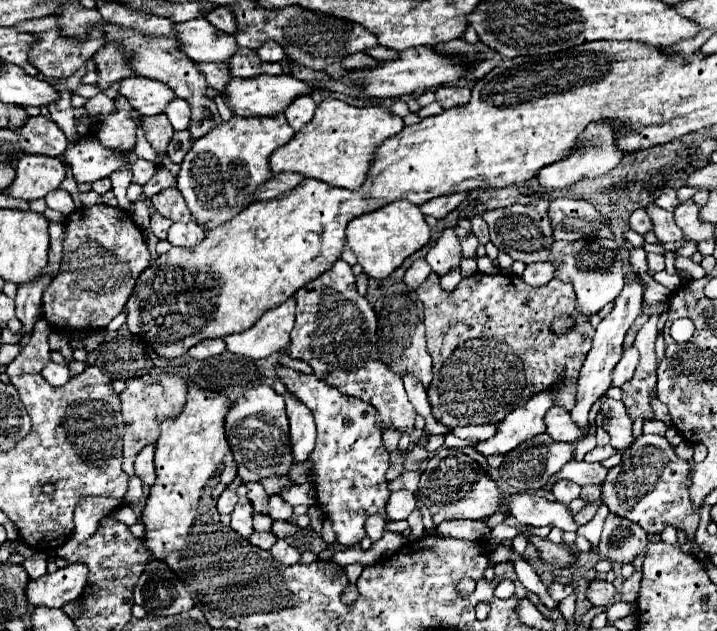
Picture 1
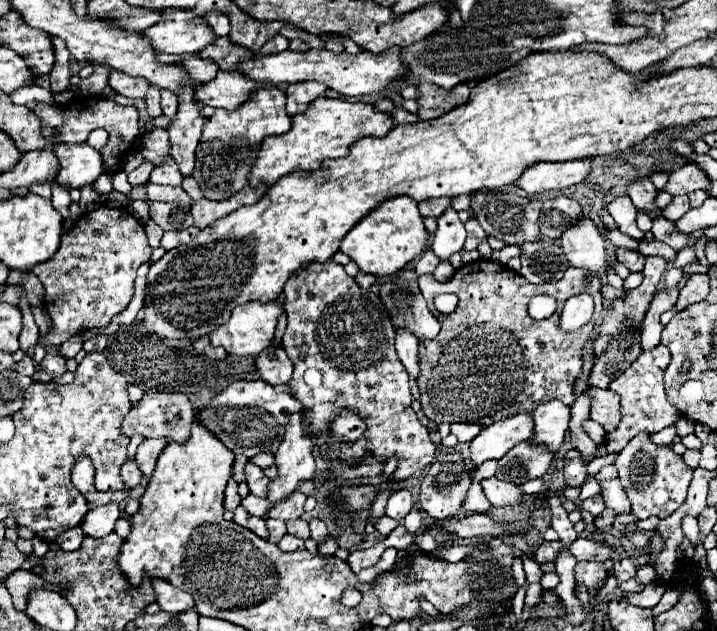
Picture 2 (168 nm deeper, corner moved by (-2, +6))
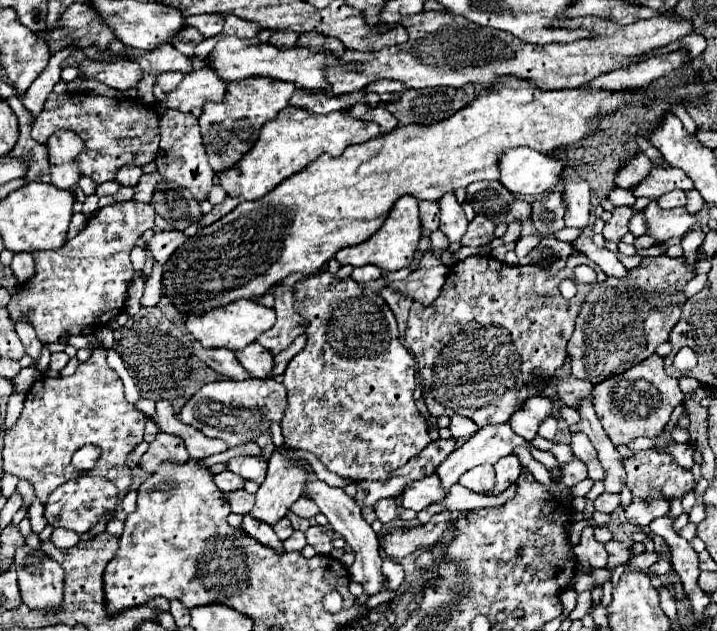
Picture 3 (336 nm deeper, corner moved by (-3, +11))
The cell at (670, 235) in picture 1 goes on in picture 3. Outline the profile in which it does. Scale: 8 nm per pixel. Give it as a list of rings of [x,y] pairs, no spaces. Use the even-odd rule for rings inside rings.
[[[637,153],[635,157],[631,157],[627,163],[621,165],[621,169],[617,171],[617,177],[615,177],[615,187],[621,187],[621,189],[633,189],[637,183],[641,183],[647,173],[651,171],[651,161],[643,155],[643,153]]]

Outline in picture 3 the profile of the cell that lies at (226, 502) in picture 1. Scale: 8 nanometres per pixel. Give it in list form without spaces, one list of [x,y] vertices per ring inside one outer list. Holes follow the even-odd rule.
[[[223,471],[219,475],[215,475],[215,485],[221,489],[221,491],[237,491],[237,489],[243,489],[243,483],[245,479],[231,473],[231,471]]]

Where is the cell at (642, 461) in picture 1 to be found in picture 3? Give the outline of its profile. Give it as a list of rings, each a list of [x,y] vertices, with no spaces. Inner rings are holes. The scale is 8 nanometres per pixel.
[[[657,449],[635,453],[623,461],[623,467],[633,497],[647,497],[653,489],[659,489],[669,501],[673,501],[693,489],[693,473],[681,469],[671,457],[667,457],[667,453]]]

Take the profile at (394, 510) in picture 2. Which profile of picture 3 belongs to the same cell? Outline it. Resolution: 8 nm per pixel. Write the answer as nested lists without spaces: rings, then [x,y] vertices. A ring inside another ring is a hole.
[[[381,499],[373,505],[375,513],[377,513],[377,519],[381,523],[389,523],[397,517],[397,511],[399,511],[399,505],[397,505],[397,499]]]

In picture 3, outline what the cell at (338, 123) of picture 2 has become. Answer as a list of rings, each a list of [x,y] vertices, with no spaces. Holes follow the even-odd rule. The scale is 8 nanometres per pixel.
[[[287,105],[279,111],[277,119],[263,125],[259,141],[255,141],[255,149],[251,149],[251,153],[247,153],[247,157],[243,157],[237,167],[233,165],[231,169],[227,169],[227,173],[219,173],[219,185],[229,197],[239,197],[241,201],[259,199],[273,191],[287,177],[303,171],[321,153],[341,155],[347,145],[365,143],[377,135],[379,125],[349,117],[347,111],[315,115],[307,113],[305,109]]]

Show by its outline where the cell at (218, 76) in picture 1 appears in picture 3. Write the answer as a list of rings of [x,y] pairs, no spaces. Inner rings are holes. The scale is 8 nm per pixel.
[[[113,39],[107,49],[113,49],[115,53],[131,53],[131,61],[139,63],[143,77],[145,75],[157,77],[163,71],[181,71],[181,73],[191,71],[191,59],[181,55],[171,43],[157,45],[151,51],[139,51],[139,49],[131,49],[131,47],[127,47],[127,51],[125,51],[125,45],[121,45],[117,39]]]

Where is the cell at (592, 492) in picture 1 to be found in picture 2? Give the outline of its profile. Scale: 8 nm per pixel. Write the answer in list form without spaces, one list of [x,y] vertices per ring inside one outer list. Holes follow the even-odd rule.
[[[596,494],[596,496],[592,496],[592,498],[586,498],[586,500],[582,500],[580,508],[584,508],[584,510],[588,510],[590,514],[598,516],[598,514],[600,514],[600,512],[606,508],[606,504],[604,504],[604,498],[602,498],[602,494]]]

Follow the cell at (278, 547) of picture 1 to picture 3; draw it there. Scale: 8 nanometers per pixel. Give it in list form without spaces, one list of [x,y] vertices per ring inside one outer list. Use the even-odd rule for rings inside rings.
[[[295,531],[283,545],[285,545],[285,551],[301,551],[307,545],[305,533],[303,531]]]

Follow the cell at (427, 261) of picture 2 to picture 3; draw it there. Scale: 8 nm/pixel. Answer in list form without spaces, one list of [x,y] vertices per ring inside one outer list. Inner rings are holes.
[[[433,231],[431,233],[431,243],[433,243],[433,253],[435,255],[441,255],[443,251],[449,249],[449,241],[447,241],[447,237],[441,231]]]

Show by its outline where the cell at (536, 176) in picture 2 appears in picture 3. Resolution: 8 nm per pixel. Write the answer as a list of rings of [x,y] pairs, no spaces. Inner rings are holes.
[[[519,147],[509,149],[499,157],[499,181],[513,195],[545,193],[555,187],[561,179],[563,165],[559,159],[547,157],[545,153]]]

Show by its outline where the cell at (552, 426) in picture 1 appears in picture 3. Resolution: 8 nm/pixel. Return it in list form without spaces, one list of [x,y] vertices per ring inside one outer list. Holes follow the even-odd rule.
[[[535,395],[535,397],[529,397],[521,409],[517,409],[513,415],[511,415],[511,429],[513,433],[517,433],[519,437],[531,441],[535,435],[537,435],[537,429],[539,429],[539,423],[553,415],[553,401],[541,397],[541,395]]]

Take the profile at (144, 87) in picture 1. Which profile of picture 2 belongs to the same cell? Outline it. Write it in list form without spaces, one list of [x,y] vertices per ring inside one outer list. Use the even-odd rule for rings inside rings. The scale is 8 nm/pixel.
[[[110,70],[108,84],[126,98],[146,98],[146,92],[150,88],[150,82],[144,78],[134,78],[128,74],[118,74],[118,70]]]

